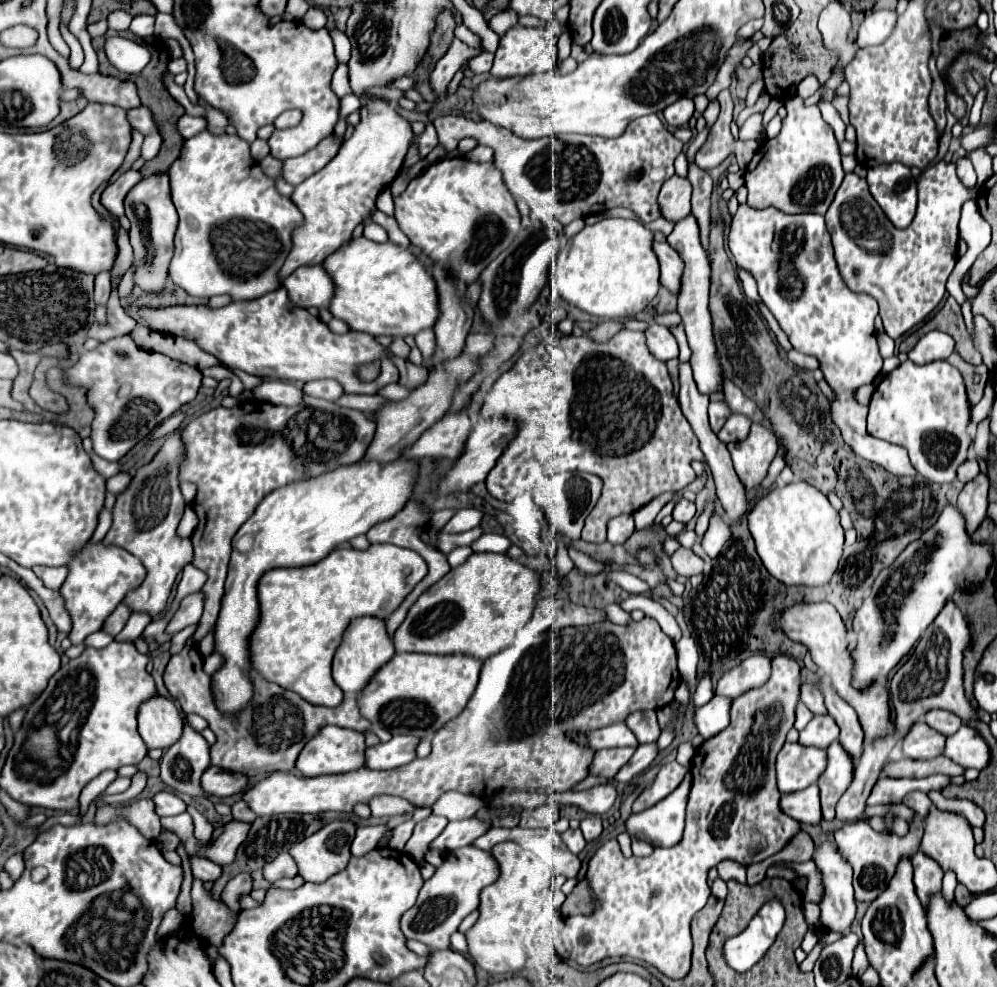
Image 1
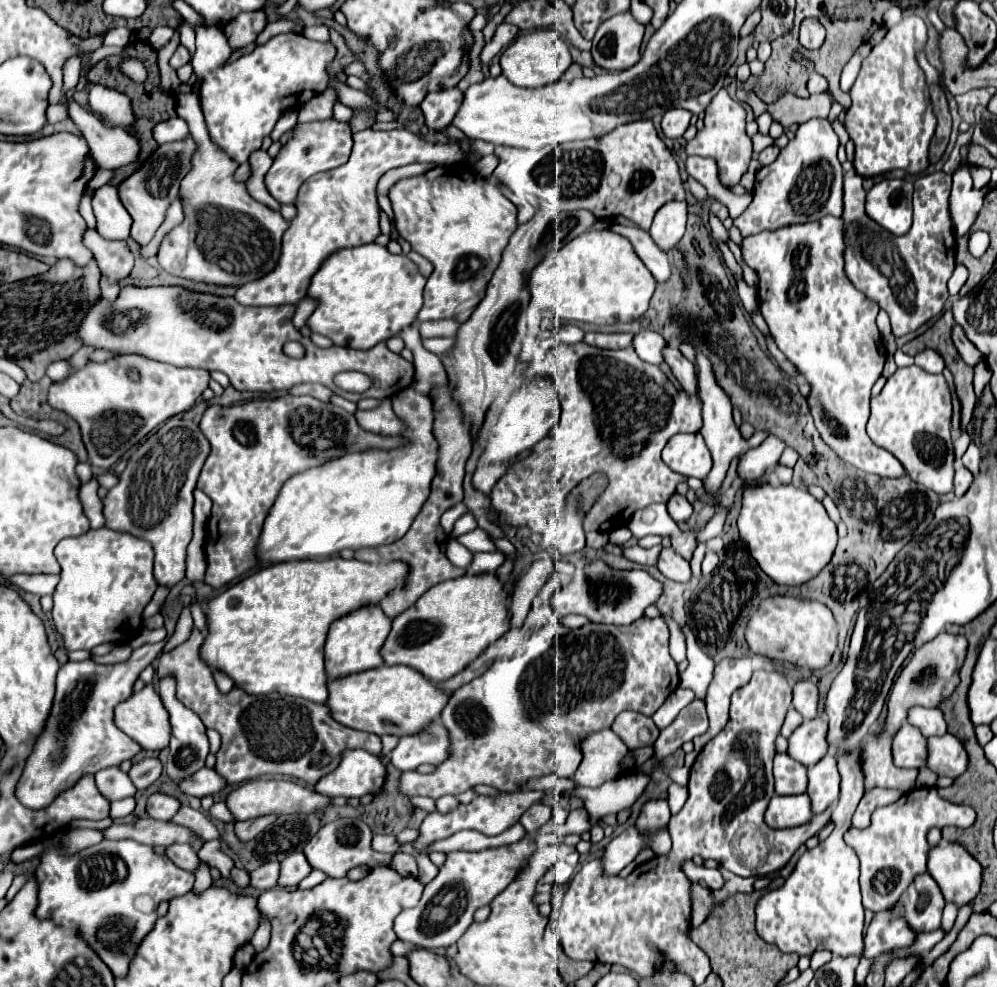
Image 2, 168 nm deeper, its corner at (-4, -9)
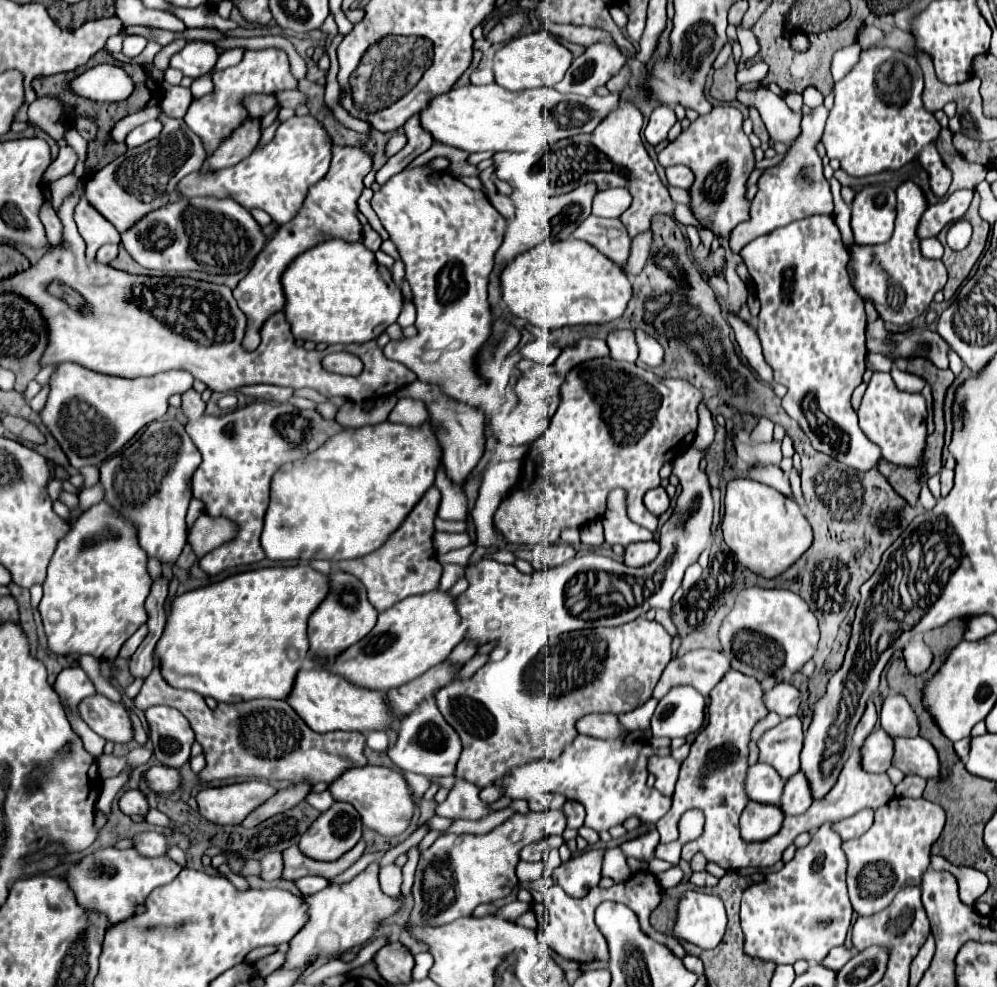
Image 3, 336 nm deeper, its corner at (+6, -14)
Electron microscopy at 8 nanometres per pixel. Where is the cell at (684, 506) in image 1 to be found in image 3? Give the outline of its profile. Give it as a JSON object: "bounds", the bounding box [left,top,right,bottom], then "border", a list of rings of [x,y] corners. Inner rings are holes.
{"bounds":[644,487,670,517],"border":[[[656,487],[656,489],[646,491],[646,495],[644,495],[644,505],[646,505],[646,509],[648,509],[650,513],[654,513],[656,517],[662,515],[662,513],[670,507],[670,499],[668,499],[664,487]]]}

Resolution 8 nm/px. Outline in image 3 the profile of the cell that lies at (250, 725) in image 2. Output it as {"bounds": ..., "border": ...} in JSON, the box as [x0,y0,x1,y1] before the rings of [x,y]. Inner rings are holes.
{"bounds":[134,665,366,785],"border":[[[154,665],[154,671],[144,681],[140,693],[134,697],[134,707],[146,711],[154,705],[174,707],[190,721],[196,741],[202,745],[206,757],[206,769],[200,773],[202,781],[256,777],[290,783],[308,781],[314,785],[318,781],[332,783],[344,771],[366,765],[366,757],[362,753],[366,739],[362,733],[314,733],[298,717],[298,713],[280,699],[218,703],[216,709],[210,709],[202,695],[168,687],[168,683],[160,675],[160,669]]]}

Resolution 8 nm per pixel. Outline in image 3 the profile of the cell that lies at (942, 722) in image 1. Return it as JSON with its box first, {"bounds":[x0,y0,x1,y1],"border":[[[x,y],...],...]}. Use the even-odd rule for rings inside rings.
{"bounds":[880,695,918,737],"border":[[[888,695],[880,711],[880,727],[892,737],[916,737],[918,719],[902,695]]]}

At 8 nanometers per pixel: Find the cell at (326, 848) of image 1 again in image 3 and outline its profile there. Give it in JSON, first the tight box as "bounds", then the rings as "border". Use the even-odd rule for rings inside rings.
{"bounds":[300,801,362,861],"border":[[[344,801],[318,815],[306,835],[300,839],[300,851],[318,861],[336,861],[350,851],[362,837],[362,821],[358,811]]]}

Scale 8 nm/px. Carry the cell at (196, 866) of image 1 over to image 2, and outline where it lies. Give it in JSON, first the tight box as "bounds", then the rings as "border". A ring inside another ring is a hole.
{"bounds":[166,844,200,872],"border":[[[176,844],[176,846],[170,846],[168,850],[166,850],[166,856],[178,866],[178,868],[184,868],[184,870],[188,870],[188,872],[196,872],[198,870],[198,866],[200,866],[200,858],[198,858],[198,854],[190,848],[190,846],[184,846],[184,844]]]}

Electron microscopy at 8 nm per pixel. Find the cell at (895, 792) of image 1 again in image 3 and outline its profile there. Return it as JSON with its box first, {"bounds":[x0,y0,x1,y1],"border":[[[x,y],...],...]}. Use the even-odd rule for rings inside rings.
{"bounds":[834,809,874,841],"border":[[[864,809],[858,815],[852,815],[850,819],[844,819],[840,823],[836,823],[834,831],[842,837],[842,841],[856,839],[856,837],[860,837],[864,833],[864,829],[868,829],[872,825],[872,817],[874,817],[874,811]]]}

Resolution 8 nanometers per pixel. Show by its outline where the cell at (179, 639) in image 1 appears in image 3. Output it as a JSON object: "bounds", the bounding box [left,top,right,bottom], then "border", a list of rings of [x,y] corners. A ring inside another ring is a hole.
{"bounds":[146,707,194,767],"border":[[[150,707],[146,711],[148,739],[154,751],[160,747],[160,761],[166,767],[182,767],[190,759],[194,731],[190,723],[172,707]]]}

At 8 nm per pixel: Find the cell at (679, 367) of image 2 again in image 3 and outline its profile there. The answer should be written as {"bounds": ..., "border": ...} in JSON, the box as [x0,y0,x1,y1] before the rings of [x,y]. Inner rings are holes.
{"bounds":[634,329,664,367],"border":[[[634,329],[634,335],[638,343],[638,359],[650,367],[660,365],[664,361],[664,349],[660,347],[660,343],[642,329]]]}

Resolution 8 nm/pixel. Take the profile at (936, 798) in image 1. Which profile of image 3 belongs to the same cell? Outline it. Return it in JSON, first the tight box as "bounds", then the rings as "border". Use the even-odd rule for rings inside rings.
{"bounds":[842,797,946,915],"border":[[[894,797],[874,813],[874,825],[858,839],[844,841],[842,851],[848,859],[848,895],[854,911],[858,915],[874,915],[888,907],[896,893],[904,889],[906,885],[920,885],[922,873],[930,865],[930,847],[938,839],[942,827],[944,827],[946,815],[940,805],[926,801],[926,799],[906,799],[906,797]]]}

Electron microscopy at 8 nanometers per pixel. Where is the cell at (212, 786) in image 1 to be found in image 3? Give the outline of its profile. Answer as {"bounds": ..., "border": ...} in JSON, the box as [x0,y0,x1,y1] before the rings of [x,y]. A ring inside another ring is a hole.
{"bounds":[142,767,182,793],"border":[[[150,767],[148,771],[142,773],[142,777],[146,779],[148,787],[154,791],[154,793],[162,793],[162,791],[176,791],[182,787],[182,777],[176,769],[170,769],[170,767]]]}

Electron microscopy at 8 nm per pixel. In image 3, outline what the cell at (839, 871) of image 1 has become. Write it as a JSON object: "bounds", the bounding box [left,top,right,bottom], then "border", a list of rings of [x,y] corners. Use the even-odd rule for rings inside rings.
{"bounds":[740,823,852,965],"border":[[[826,823],[806,847],[796,849],[790,863],[744,891],[740,921],[746,955],[776,965],[792,965],[798,959],[820,963],[832,947],[844,943],[852,921],[852,905],[846,891],[846,857],[840,845],[840,835]]]}

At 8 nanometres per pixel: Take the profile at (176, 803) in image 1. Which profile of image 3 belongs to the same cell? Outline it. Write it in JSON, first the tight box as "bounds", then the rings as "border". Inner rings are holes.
{"bounds":[118,789,150,815],"border":[[[138,789],[126,791],[126,793],[118,799],[118,807],[120,807],[122,813],[126,813],[126,815],[134,815],[134,813],[144,815],[144,813],[148,813],[148,809],[150,809],[146,797],[144,797]]]}

